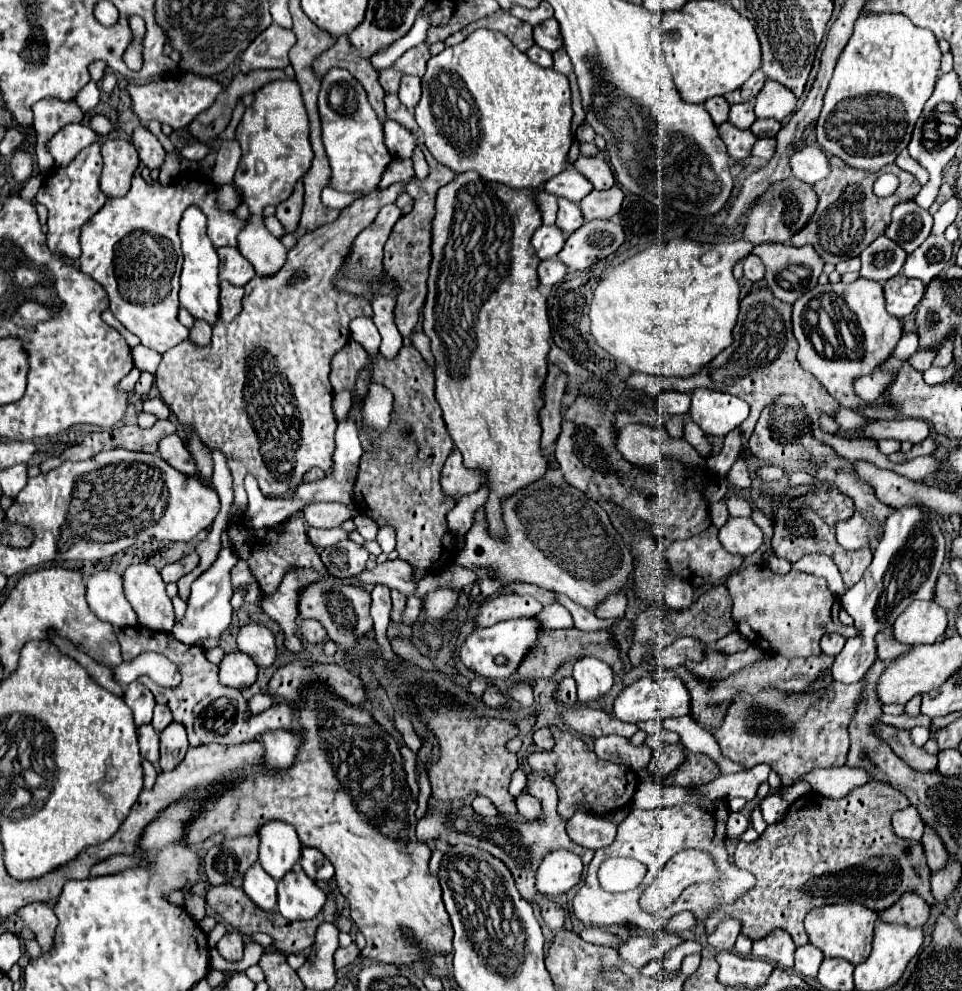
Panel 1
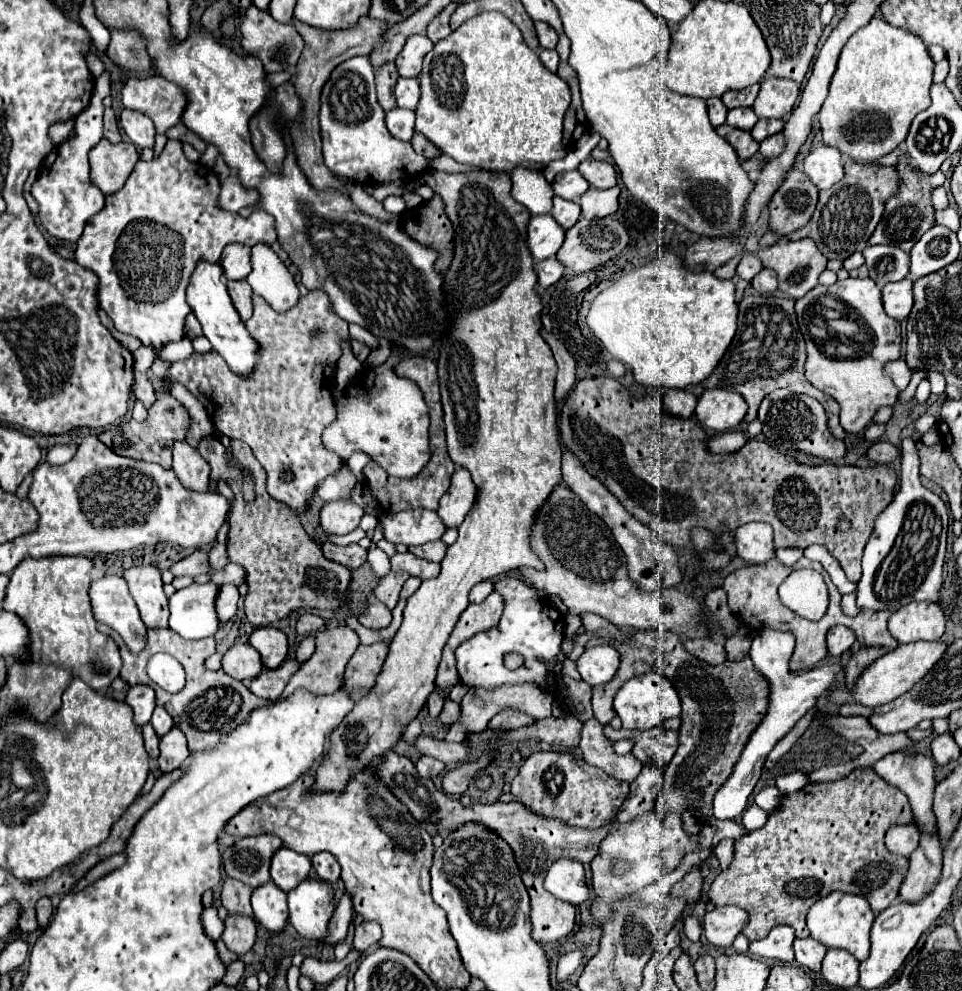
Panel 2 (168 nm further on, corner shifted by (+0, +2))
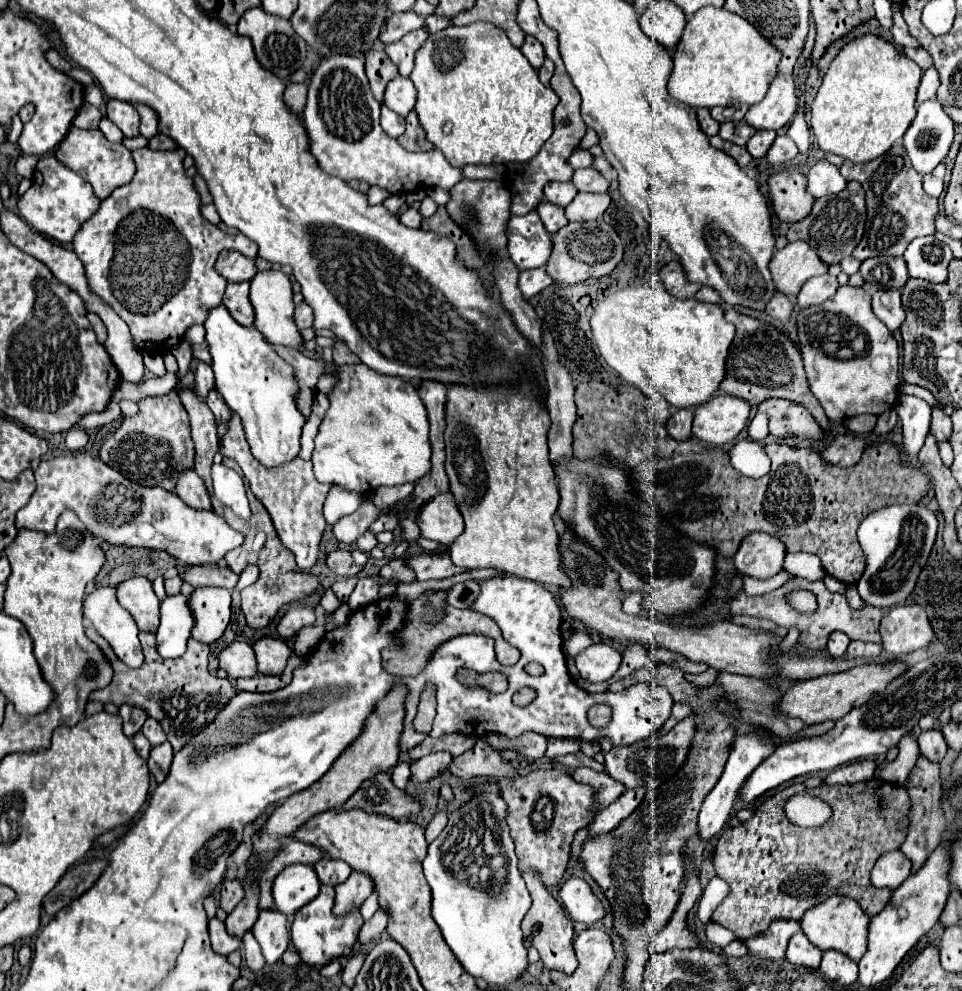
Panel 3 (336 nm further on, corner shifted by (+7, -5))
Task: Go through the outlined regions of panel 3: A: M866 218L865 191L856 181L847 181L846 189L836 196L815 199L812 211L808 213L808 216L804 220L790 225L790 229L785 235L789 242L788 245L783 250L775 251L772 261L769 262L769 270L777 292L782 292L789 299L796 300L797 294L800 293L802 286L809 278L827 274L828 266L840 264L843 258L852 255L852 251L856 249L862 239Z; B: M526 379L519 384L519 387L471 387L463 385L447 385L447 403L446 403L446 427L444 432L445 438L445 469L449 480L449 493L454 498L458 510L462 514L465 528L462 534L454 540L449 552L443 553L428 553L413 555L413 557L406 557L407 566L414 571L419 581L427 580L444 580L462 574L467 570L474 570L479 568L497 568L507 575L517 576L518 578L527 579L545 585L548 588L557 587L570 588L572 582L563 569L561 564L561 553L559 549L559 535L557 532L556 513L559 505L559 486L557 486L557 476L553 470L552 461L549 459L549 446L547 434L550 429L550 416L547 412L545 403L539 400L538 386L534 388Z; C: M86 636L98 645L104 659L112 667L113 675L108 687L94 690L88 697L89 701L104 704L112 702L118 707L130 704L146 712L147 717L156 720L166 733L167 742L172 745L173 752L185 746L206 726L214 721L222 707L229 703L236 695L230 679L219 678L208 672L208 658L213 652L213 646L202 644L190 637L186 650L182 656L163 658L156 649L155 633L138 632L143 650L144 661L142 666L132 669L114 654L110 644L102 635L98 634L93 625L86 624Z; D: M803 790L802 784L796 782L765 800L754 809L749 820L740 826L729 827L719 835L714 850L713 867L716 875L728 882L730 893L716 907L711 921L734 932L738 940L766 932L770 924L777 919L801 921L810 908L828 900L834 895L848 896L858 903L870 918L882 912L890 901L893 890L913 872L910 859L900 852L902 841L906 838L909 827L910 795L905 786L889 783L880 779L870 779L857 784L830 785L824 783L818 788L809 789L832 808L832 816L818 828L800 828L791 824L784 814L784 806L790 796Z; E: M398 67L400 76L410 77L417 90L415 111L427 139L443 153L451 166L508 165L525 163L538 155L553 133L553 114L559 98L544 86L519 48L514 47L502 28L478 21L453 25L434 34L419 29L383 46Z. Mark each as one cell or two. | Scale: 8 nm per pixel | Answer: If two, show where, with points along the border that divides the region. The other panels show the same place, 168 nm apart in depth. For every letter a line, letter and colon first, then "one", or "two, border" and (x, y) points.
A: two, border (789, 243), (800, 239), (805, 241), (827, 266)
B: two, border (449, 552), (450, 558), (455, 564), (467, 569)
C: one
D: two, border (899, 849), (885, 851), (869, 875), (869, 881), (875, 887), (886, 887), (892, 891)
E: two, border (427, 34), (425, 40), (415, 51), (410, 76)

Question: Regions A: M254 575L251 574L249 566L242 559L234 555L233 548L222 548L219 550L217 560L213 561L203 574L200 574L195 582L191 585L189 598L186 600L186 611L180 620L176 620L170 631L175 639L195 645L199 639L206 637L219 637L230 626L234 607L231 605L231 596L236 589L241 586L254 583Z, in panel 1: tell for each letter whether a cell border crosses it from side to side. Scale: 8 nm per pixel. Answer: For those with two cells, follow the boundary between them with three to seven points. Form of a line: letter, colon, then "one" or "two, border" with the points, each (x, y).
A: two, border (238, 559), (229, 571), (231, 588), (233, 590)

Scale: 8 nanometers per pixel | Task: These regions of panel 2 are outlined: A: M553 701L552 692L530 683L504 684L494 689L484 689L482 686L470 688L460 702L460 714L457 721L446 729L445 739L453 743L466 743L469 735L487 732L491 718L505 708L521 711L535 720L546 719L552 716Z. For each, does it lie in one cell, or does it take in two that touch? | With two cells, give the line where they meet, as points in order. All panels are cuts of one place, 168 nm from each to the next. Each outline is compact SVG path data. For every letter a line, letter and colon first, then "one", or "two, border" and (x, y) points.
A: one

